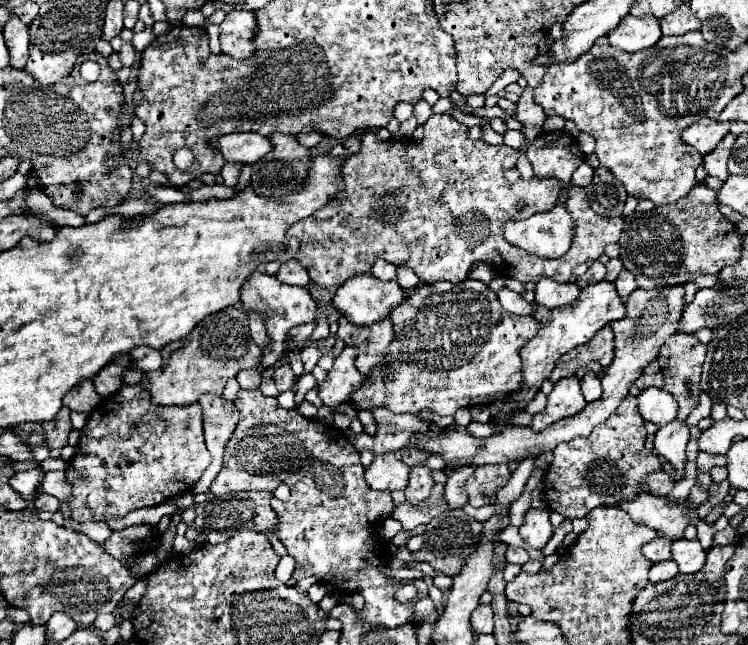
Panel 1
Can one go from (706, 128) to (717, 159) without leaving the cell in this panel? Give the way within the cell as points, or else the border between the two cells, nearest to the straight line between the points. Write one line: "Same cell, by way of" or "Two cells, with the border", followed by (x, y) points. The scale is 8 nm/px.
Two cells, with the border (702, 156), (706, 155), (707, 153), (711, 153), (711, 151), (713, 151), (715, 147), (718, 147), (719, 143), (730, 132)

